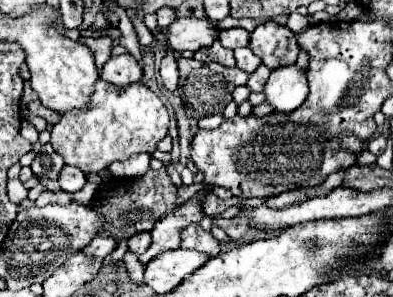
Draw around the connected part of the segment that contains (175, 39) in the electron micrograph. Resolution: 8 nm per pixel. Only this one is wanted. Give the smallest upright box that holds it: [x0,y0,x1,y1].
[167,18,219,52]

